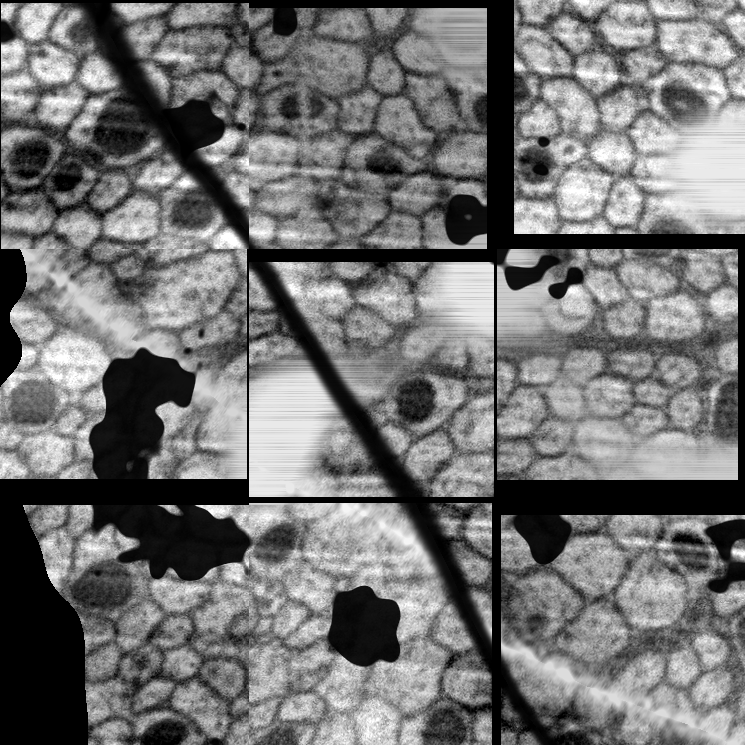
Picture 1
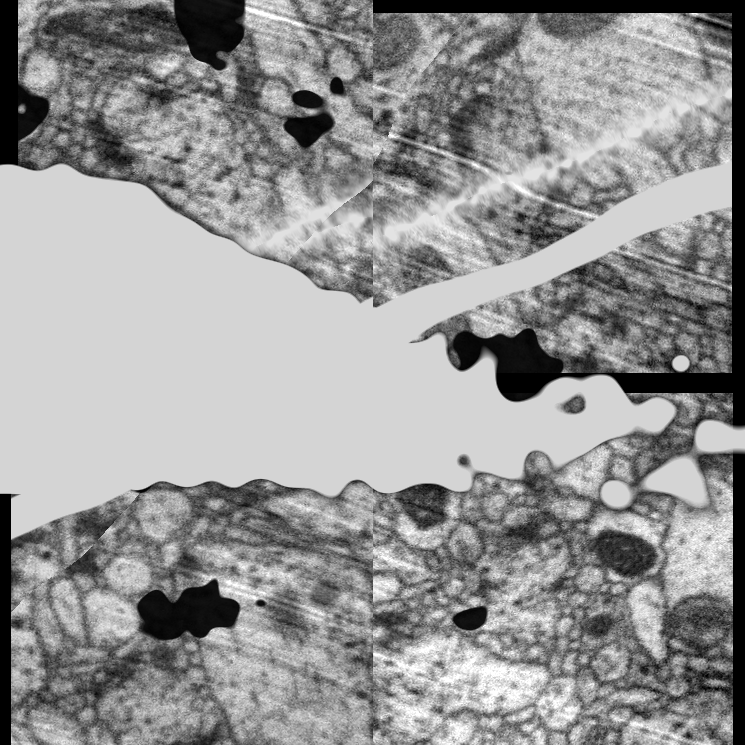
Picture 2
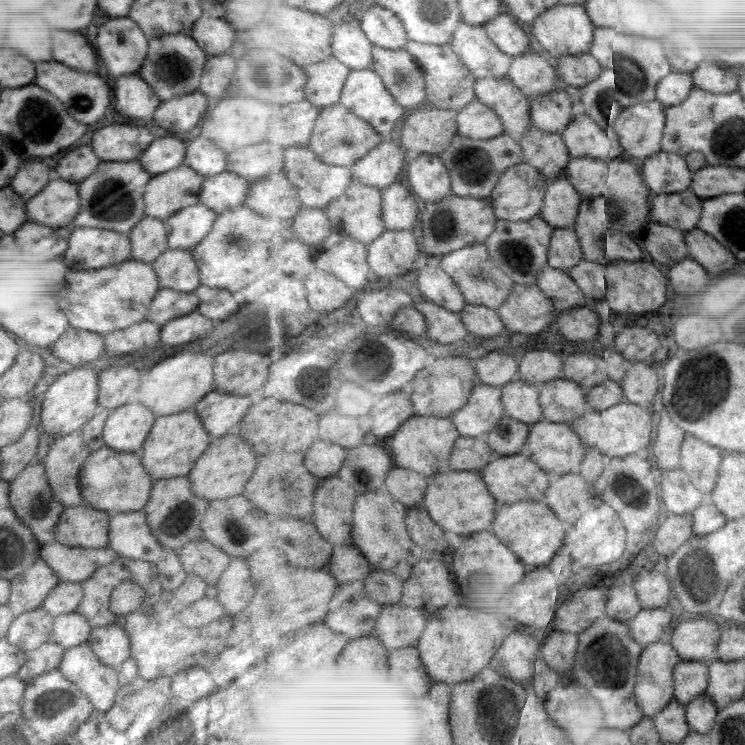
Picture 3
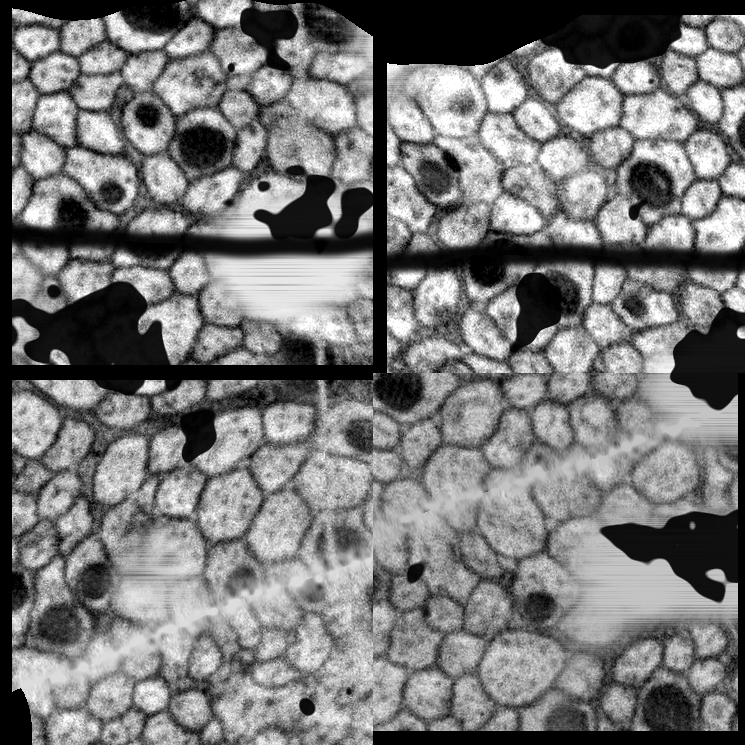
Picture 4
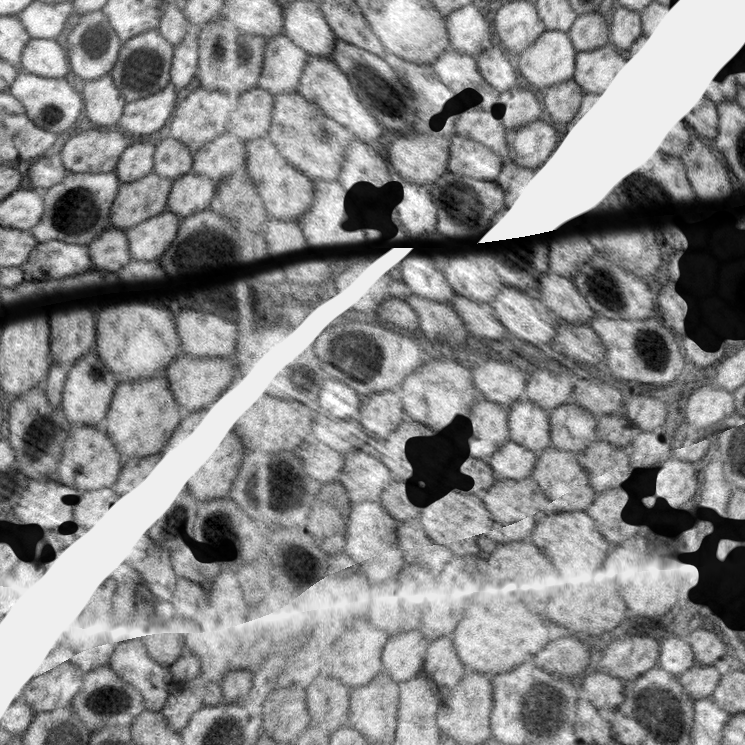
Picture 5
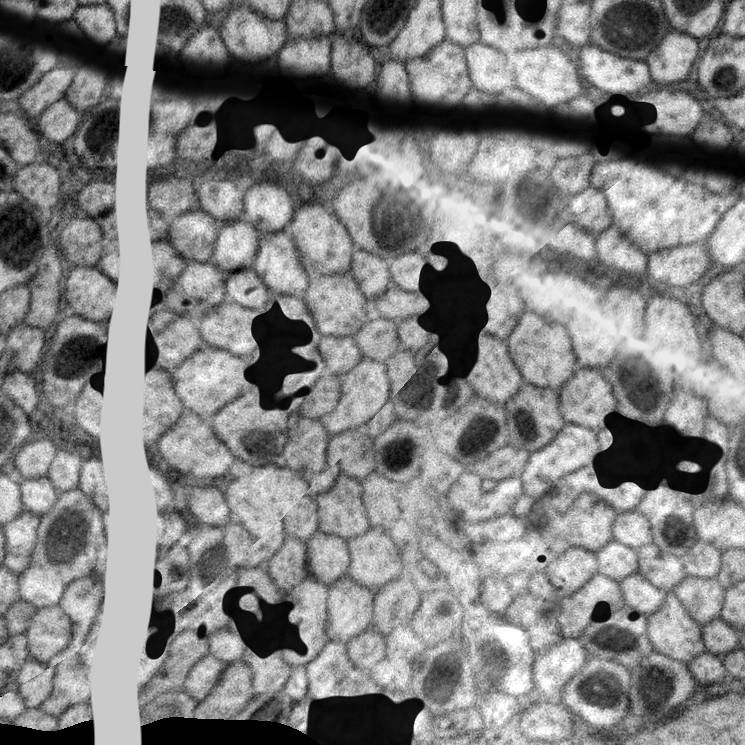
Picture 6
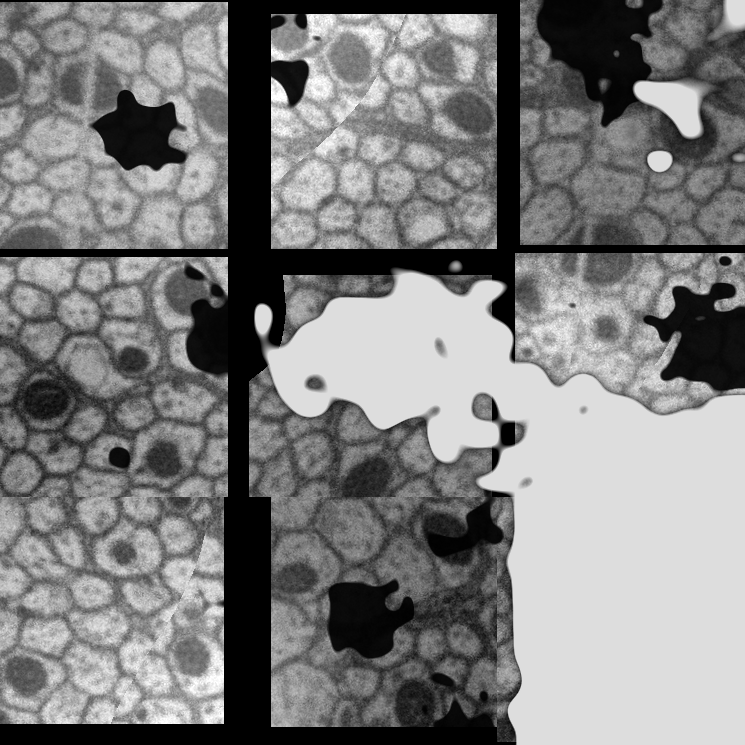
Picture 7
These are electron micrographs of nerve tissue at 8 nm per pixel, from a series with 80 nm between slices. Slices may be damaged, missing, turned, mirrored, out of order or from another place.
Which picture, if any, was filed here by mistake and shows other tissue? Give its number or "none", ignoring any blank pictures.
2

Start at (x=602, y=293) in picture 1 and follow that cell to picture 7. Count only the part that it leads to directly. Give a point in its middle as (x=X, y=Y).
(x=403, y=70)

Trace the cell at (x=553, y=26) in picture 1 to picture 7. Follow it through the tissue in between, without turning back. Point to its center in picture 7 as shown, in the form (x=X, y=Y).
(x=69, y=543)

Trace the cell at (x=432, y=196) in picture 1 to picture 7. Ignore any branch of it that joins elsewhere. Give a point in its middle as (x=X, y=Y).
(x=201, y=177)

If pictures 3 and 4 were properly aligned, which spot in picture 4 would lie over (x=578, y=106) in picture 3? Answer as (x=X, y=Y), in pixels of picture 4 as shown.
(x=610, y=189)

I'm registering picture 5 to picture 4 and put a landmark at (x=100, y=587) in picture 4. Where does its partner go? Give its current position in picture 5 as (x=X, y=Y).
(x=7, y=494)

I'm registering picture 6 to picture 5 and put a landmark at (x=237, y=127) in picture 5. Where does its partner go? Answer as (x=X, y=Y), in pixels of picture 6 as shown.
(x=503, y=84)

